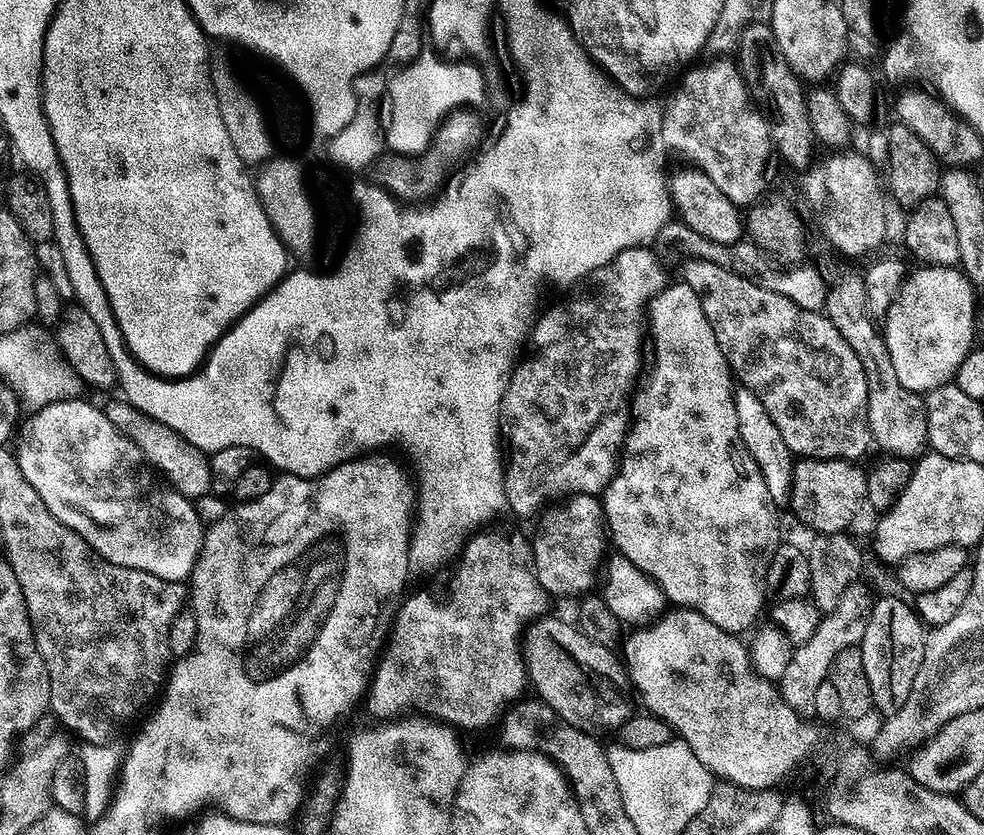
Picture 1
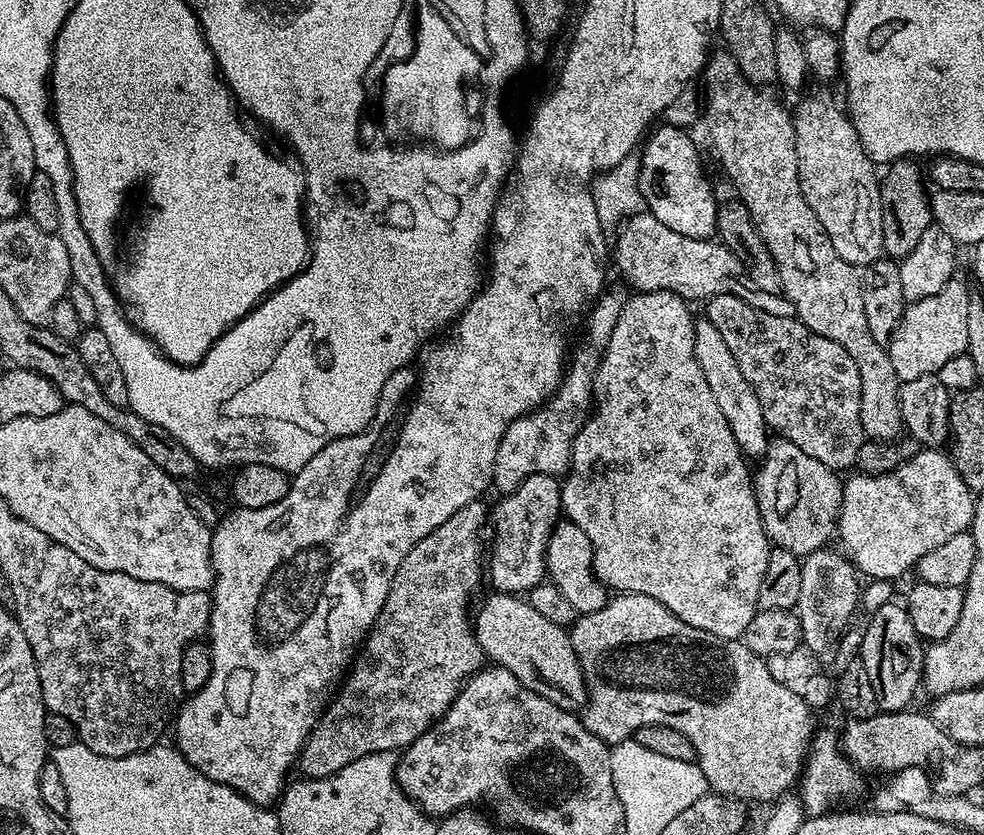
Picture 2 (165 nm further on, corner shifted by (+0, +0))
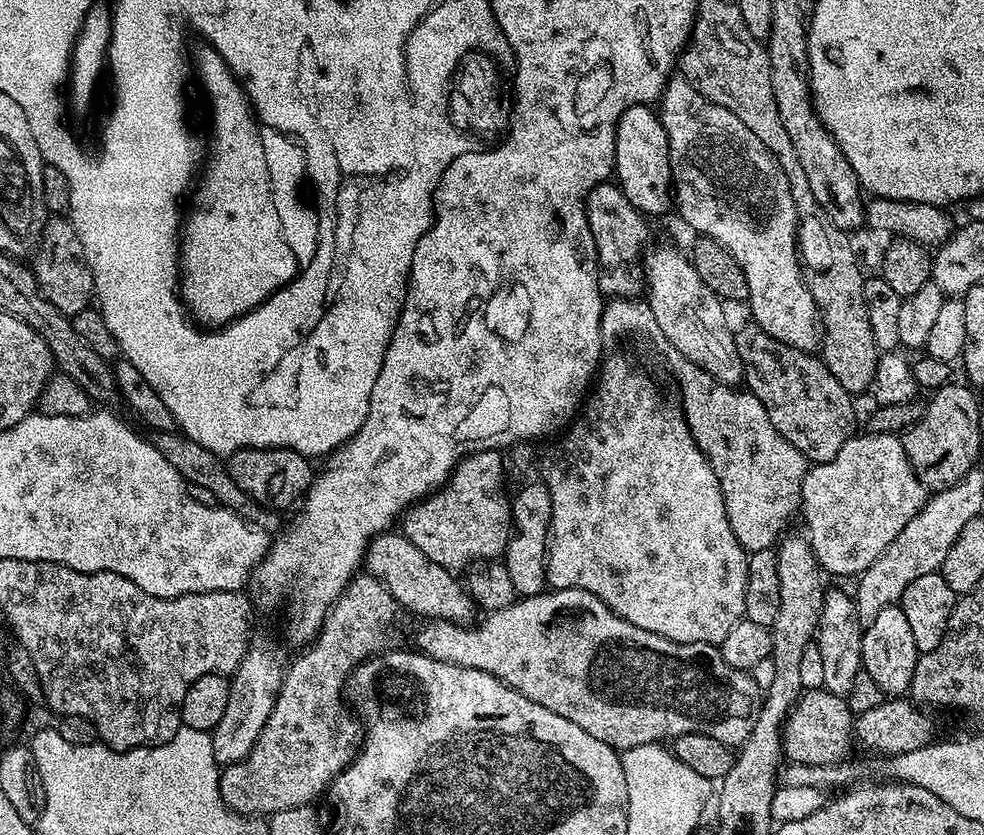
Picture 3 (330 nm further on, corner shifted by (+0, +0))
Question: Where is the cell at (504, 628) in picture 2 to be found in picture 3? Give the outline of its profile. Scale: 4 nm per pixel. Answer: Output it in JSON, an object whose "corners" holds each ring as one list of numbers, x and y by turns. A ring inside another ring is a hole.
{"corners":[[389,530,372,539,366,557,366,572,387,586,401,609,406,608,420,615,420,618,465,623,471,621,473,614,476,614,476,607,467,587,454,578,455,573,431,561,399,531]]}

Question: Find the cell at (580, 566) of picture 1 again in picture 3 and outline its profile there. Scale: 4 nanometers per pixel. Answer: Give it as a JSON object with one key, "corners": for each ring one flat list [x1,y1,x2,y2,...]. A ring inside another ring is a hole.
{"corners":[[493,450,491,452,471,452,469,456,464,457,459,464,456,465,456,469,452,471,451,476,448,478,447,484,443,488,427,495,423,500,412,505,408,509,406,515,403,517,402,527,403,535,407,536,408,540,418,546,422,550,423,554,426,554,427,558,436,562,439,566,449,568,451,570,467,569,469,566,477,562,492,562,497,558,503,557,506,549,508,549,508,540,512,536,512,506,510,503,509,493,504,493,504,464,506,468,506,460,503,460,499,451]]}

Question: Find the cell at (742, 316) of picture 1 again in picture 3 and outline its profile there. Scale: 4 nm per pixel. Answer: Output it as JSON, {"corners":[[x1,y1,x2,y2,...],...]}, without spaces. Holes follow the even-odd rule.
{"corners":[[747,323,740,329,737,327,734,332,738,354,744,363,743,383,747,391,755,394,762,406,766,406,766,414,770,414,770,422,774,422,778,434,789,440,809,462,830,462,830,458,834,458,834,454,838,454,838,450,842,450,844,443,857,431,856,408,852,405,853,393,846,391,842,382,838,382,838,378,830,374,819,355,792,348,768,334,759,324]]}

